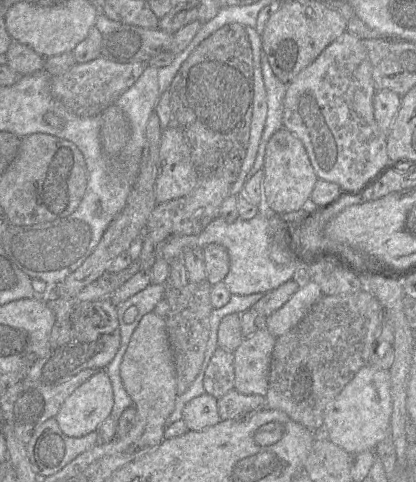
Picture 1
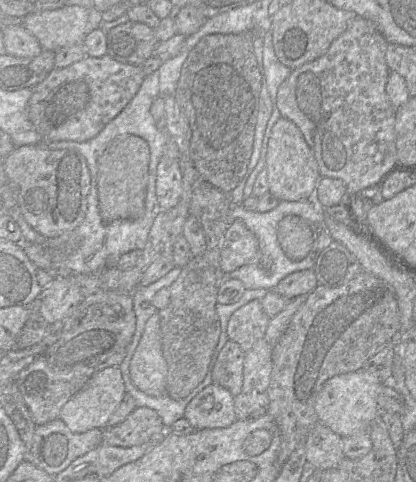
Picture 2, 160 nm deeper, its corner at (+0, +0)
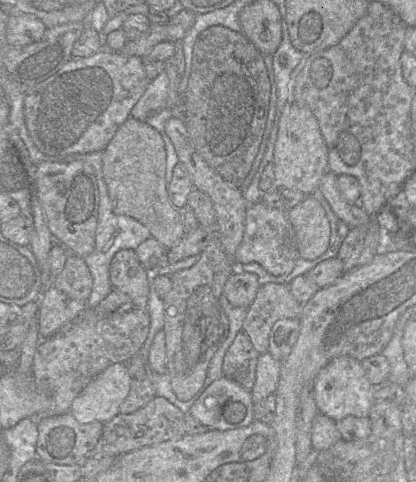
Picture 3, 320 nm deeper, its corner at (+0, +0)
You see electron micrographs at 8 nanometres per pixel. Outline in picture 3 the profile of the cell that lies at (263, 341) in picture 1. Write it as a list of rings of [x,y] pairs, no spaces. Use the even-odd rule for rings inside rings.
[[[269,352],[259,355],[256,366],[255,383],[251,389],[251,397],[257,403],[274,394],[280,377],[281,362]]]

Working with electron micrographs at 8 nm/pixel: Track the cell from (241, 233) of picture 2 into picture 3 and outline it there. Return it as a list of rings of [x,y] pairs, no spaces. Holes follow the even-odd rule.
[[[261,202],[249,205],[246,209],[243,238],[235,255],[235,264],[256,262],[274,276],[292,271],[299,258],[296,236],[285,209],[266,206]]]

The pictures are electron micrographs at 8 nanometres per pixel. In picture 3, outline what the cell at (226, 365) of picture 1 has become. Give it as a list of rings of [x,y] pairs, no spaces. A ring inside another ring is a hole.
[[[239,331],[225,353],[222,375],[251,391],[259,355],[249,336],[244,331]]]

